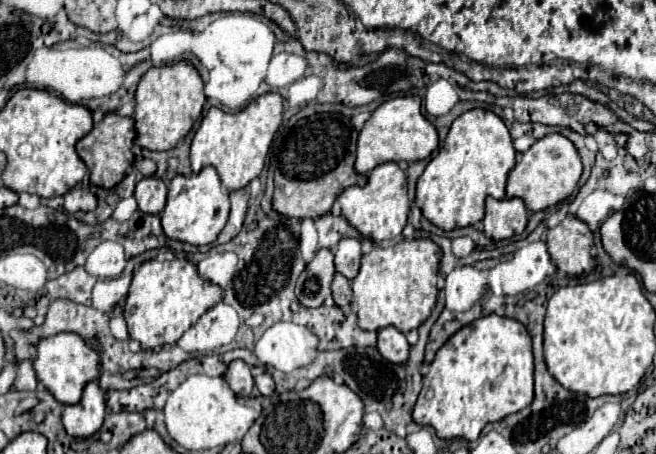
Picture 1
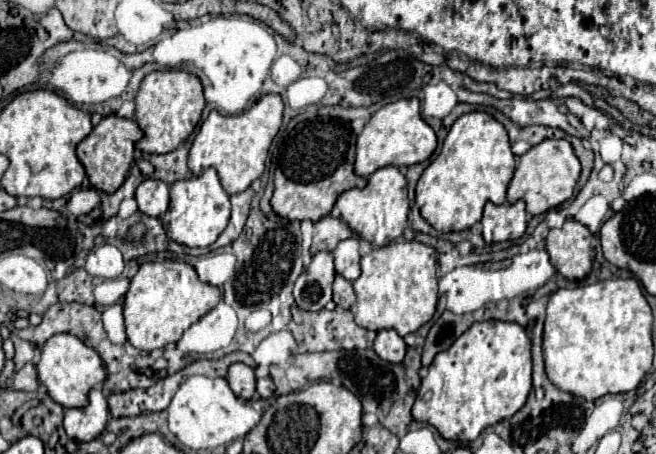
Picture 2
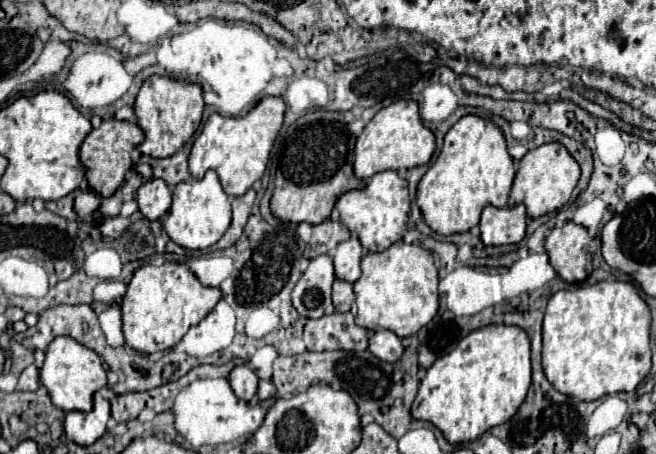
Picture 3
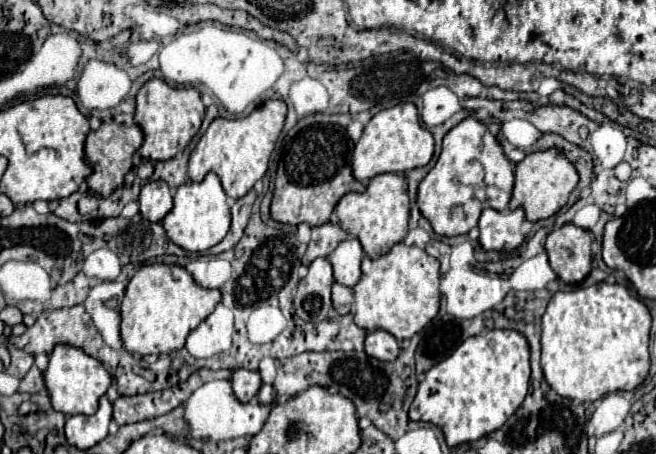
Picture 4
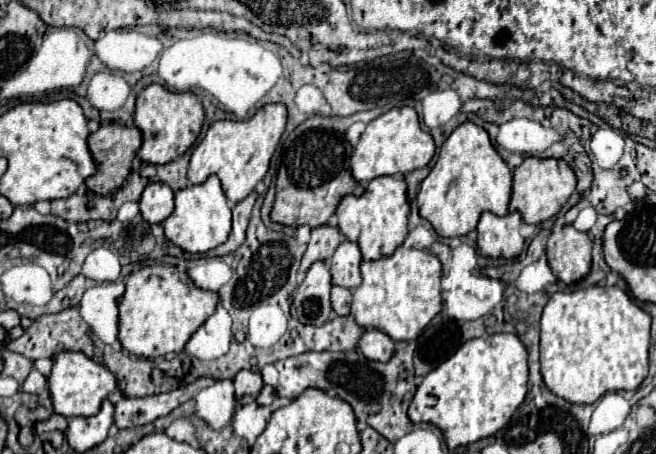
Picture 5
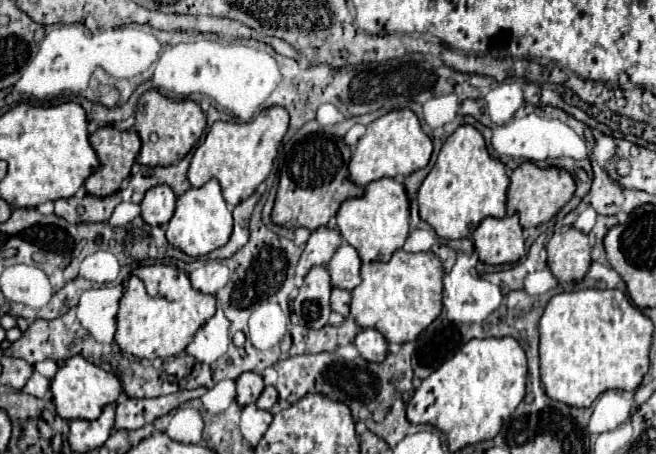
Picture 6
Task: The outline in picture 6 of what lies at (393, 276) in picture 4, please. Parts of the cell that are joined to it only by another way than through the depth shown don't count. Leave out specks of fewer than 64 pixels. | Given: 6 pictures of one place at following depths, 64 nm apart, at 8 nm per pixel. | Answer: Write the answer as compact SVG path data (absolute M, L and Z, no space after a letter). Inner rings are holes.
M396 250L388 262L366 262L360 270L362 284L352 290L350 316L362 328L376 328L388 342L410 342L416 340L418 334L436 320L442 310L442 262L432 252L404 252Z

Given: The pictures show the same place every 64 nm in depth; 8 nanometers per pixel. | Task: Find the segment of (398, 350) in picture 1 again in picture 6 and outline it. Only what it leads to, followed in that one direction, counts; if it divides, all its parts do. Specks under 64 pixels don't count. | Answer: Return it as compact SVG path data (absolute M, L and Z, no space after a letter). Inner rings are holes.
M374 328L362 330L356 336L354 344L356 344L360 356L366 358L368 362L384 362L384 358L388 356L388 340Z

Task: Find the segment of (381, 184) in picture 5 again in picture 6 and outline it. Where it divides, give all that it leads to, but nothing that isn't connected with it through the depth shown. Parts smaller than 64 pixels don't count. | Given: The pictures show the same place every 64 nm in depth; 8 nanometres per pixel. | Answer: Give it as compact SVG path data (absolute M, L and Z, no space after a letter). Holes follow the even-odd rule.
M380 178L370 182L364 190L364 196L346 198L336 214L342 238L358 250L362 262L386 262L396 250L400 250L404 246L404 240L408 238L408 218L408 196L402 180L398 178Z

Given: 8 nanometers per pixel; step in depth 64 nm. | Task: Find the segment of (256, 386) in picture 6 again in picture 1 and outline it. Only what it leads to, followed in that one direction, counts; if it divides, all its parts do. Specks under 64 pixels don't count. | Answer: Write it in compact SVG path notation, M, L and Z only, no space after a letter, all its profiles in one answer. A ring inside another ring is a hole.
M234 360L228 366L224 378L226 378L226 382L230 384L230 388L234 390L236 396L242 396L242 398L250 396L252 386L254 386L254 378L252 378L252 372L250 372L248 364L244 364L242 360Z

